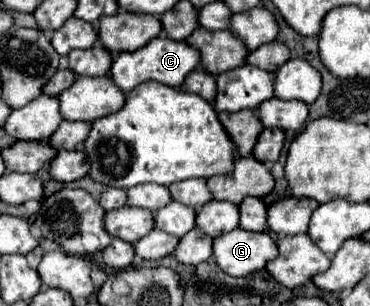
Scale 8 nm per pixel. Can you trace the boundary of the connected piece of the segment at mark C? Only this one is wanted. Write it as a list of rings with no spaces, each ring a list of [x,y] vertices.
[[[155,37],[151,39],[143,49],[131,51],[131,53],[119,53],[111,63],[111,79],[113,83],[123,91],[129,93],[133,87],[137,87],[143,81],[159,81],[169,87],[179,87],[183,79],[199,67],[199,51],[189,47],[185,41],[173,41],[167,37]]]

